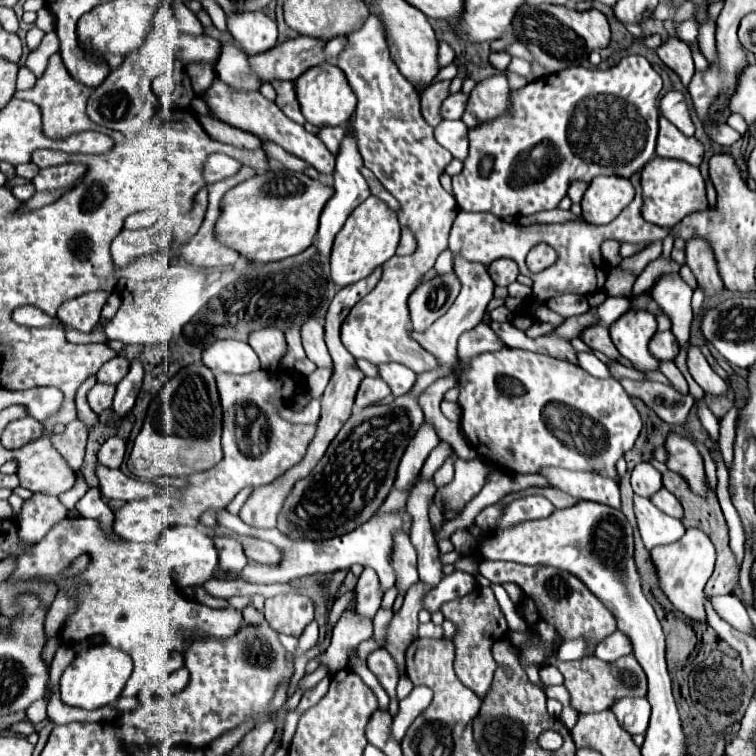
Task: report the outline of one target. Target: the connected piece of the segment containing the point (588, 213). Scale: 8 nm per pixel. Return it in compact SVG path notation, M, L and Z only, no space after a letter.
M597 176L589 182L583 200L581 214L589 224L607 224L619 216L619 212L633 200L635 188L621 176Z

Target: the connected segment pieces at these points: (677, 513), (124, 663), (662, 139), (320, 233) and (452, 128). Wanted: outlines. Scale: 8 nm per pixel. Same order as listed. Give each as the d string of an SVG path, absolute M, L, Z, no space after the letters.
M661 488L657 494L651 496L651 502L665 514L673 516L673 518L681 518L683 516L683 508L679 504L679 500L675 500L675 496L671 492L667 492L665 488Z
M109 644L91 646L85 652L77 654L75 660L65 668L61 676L61 702L67 706L85 708L85 710L109 706L121 696L131 672L133 672L133 660L125 652Z
M659 118L659 136L657 136L657 156L675 158L699 166L703 160L703 144L695 136L681 134L667 118Z
M347 122L347 134L345 138L341 140L341 146L339 146L339 152L335 156L337 164L335 164L335 172L333 172L333 178L335 178L335 184L333 184L333 196L327 200L323 212L321 212L321 218L319 218L319 230L317 230L317 248L319 252L323 252L323 256L329 256L331 252L331 240L337 236L339 228L343 228L347 216L353 212L353 208L357 204L361 204L371 192L369 192L369 186L365 182L365 178L361 176L361 166L363 166L363 160L361 160L361 154L357 150L357 140L355 136L351 136L351 122Z
M443 120L435 128L435 140L447 148L453 158L463 160L469 150L469 140L467 140L467 126L461 120Z

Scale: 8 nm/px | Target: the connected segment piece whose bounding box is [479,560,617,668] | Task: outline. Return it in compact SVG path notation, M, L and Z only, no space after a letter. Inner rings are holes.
M481 562L479 574L493 582L513 582L523 590L521 616L529 624L529 632L539 636L539 644L531 644L527 650L521 650L521 664L541 668L543 658L549 648L559 648L561 642L573 638L585 638L593 646L599 644L605 636L617 630L613 614L597 600L589 588L569 572L551 568L551 566L523 566L515 562ZM529 602L529 604L527 604Z

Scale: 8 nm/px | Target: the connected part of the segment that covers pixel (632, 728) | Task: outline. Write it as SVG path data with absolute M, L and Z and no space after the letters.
M623 698L619 700L613 708L615 718L619 724L633 736L633 734L645 734L649 716L651 716L651 706L647 704L645 698Z

